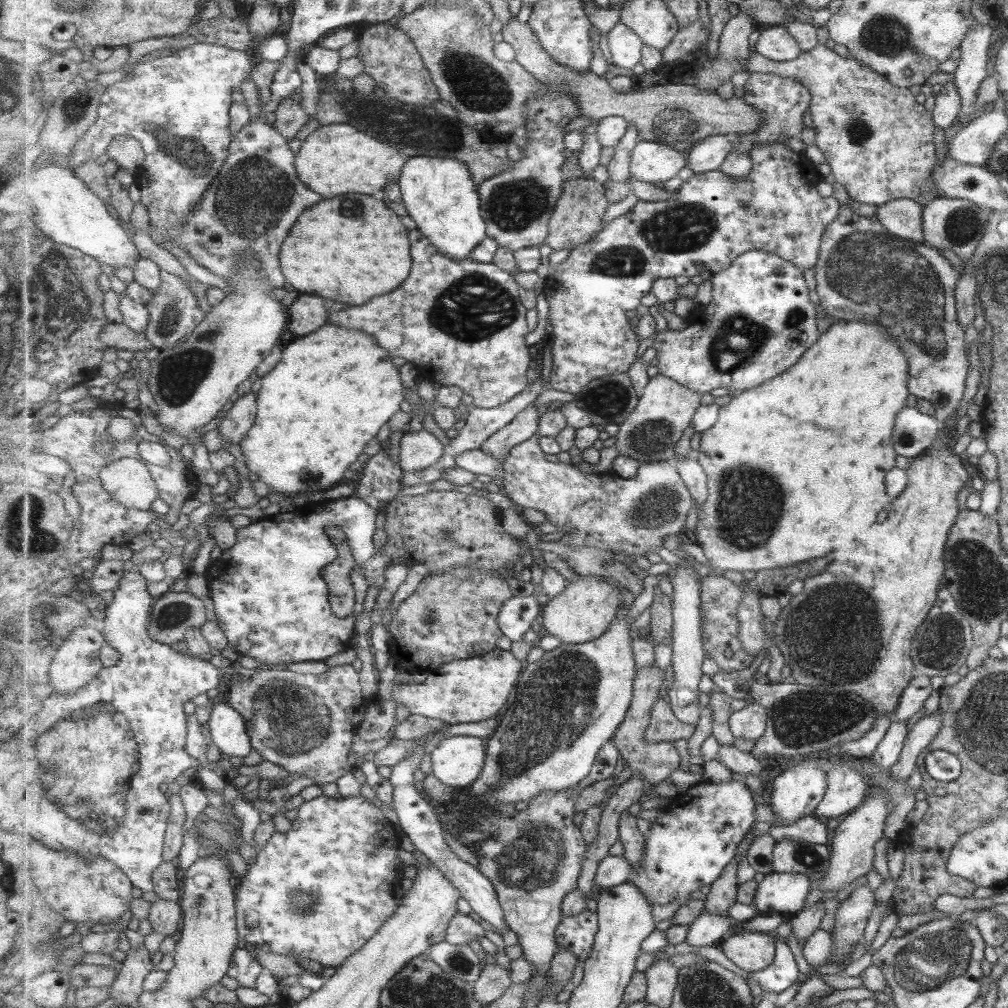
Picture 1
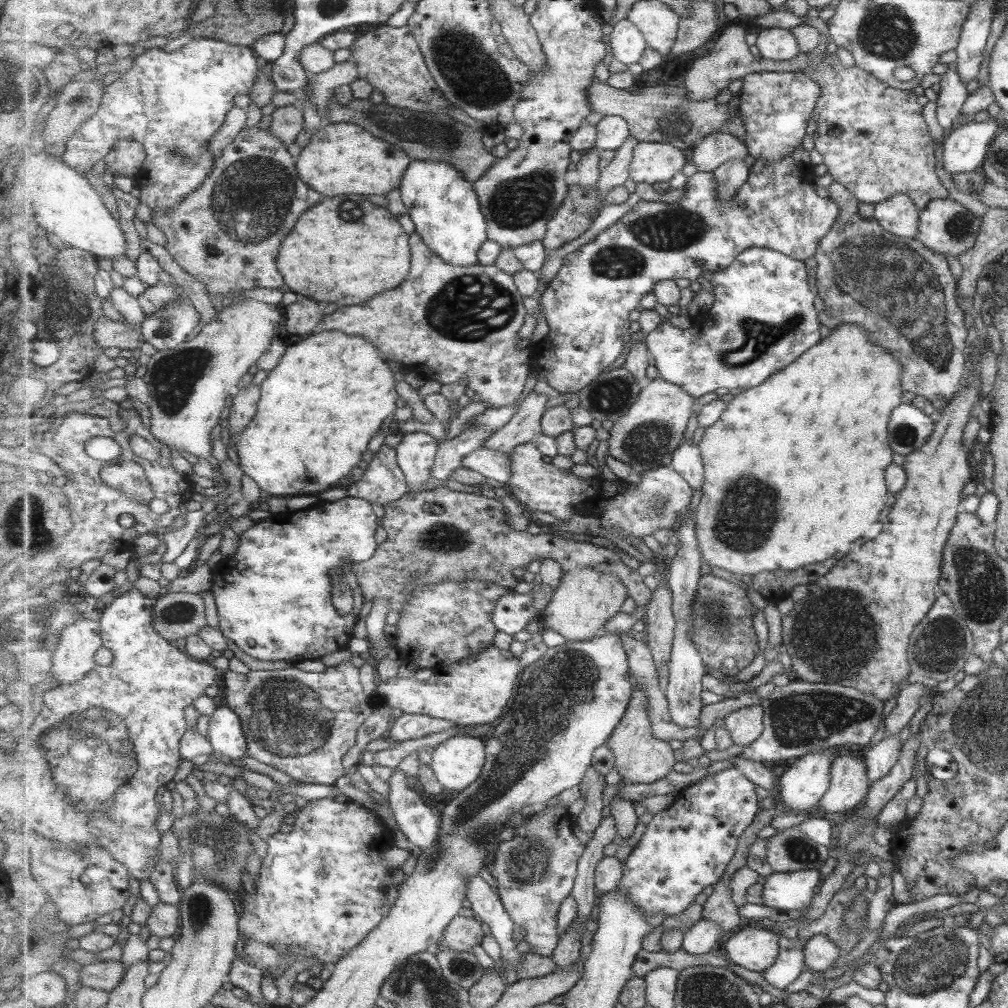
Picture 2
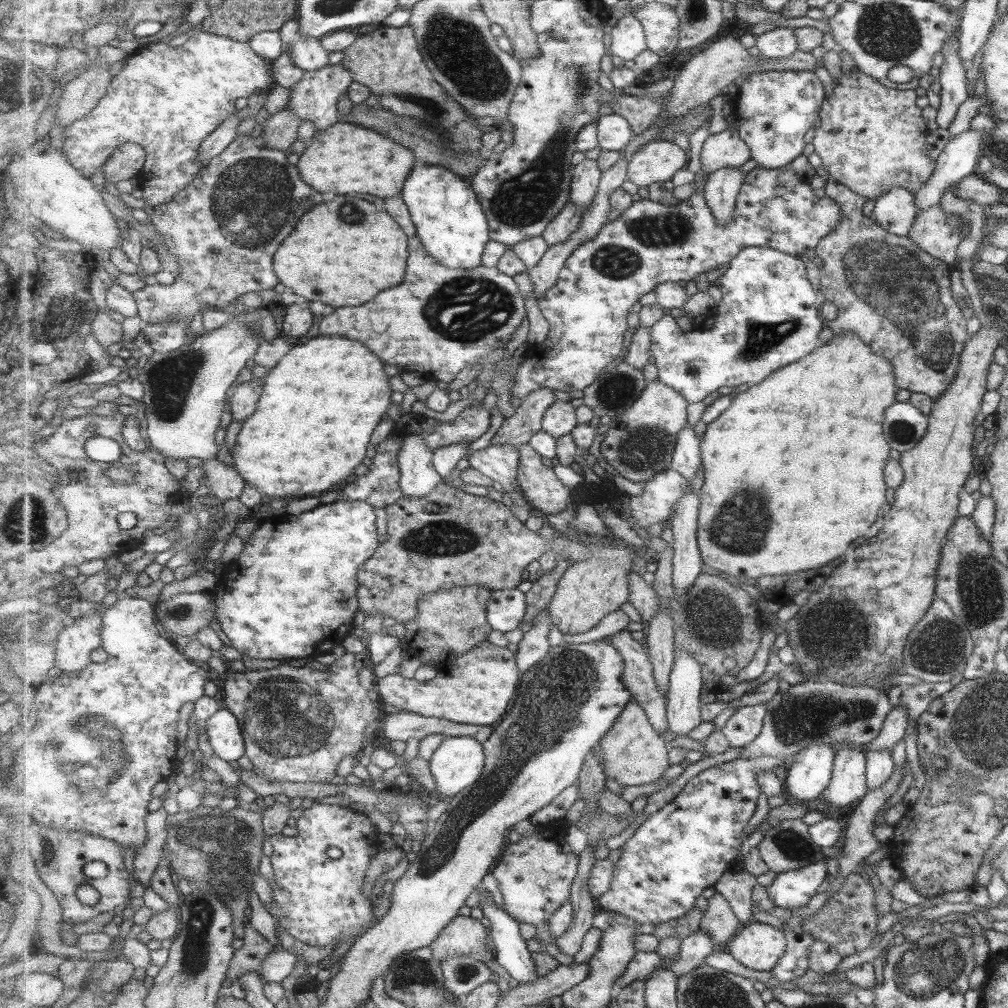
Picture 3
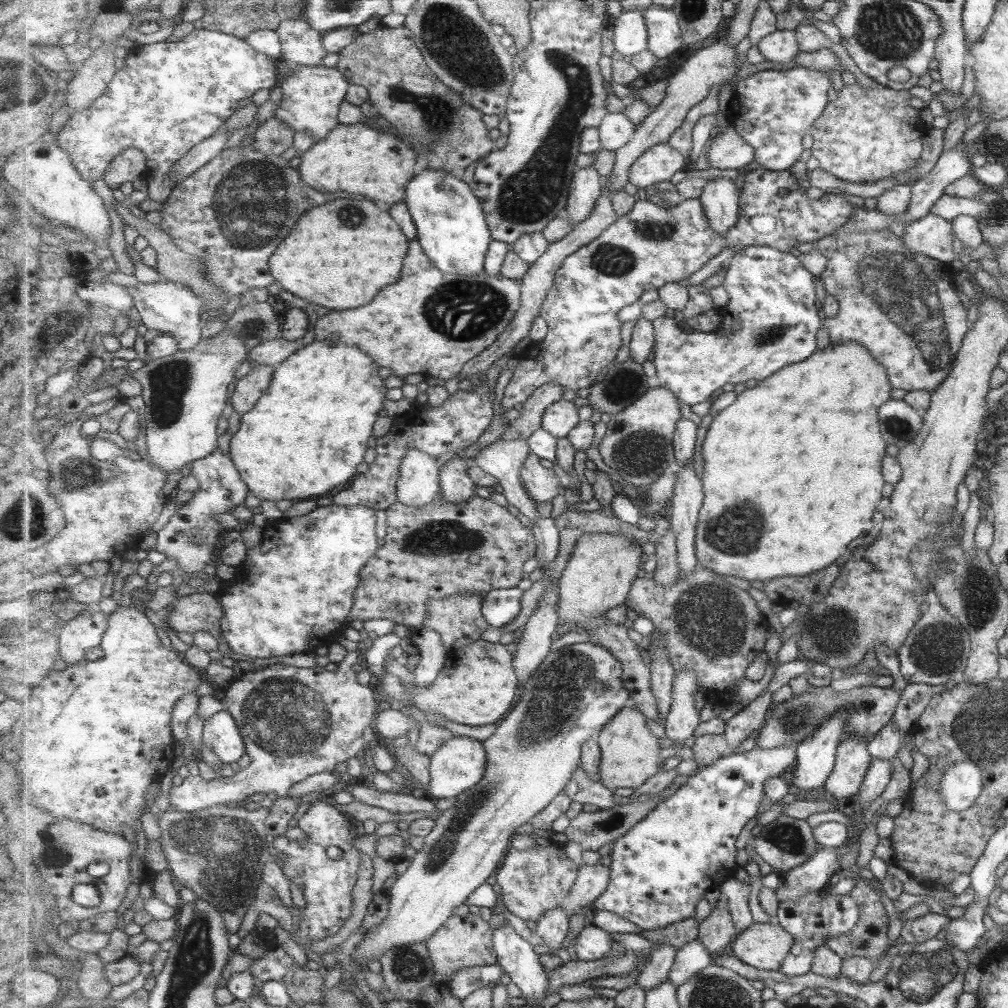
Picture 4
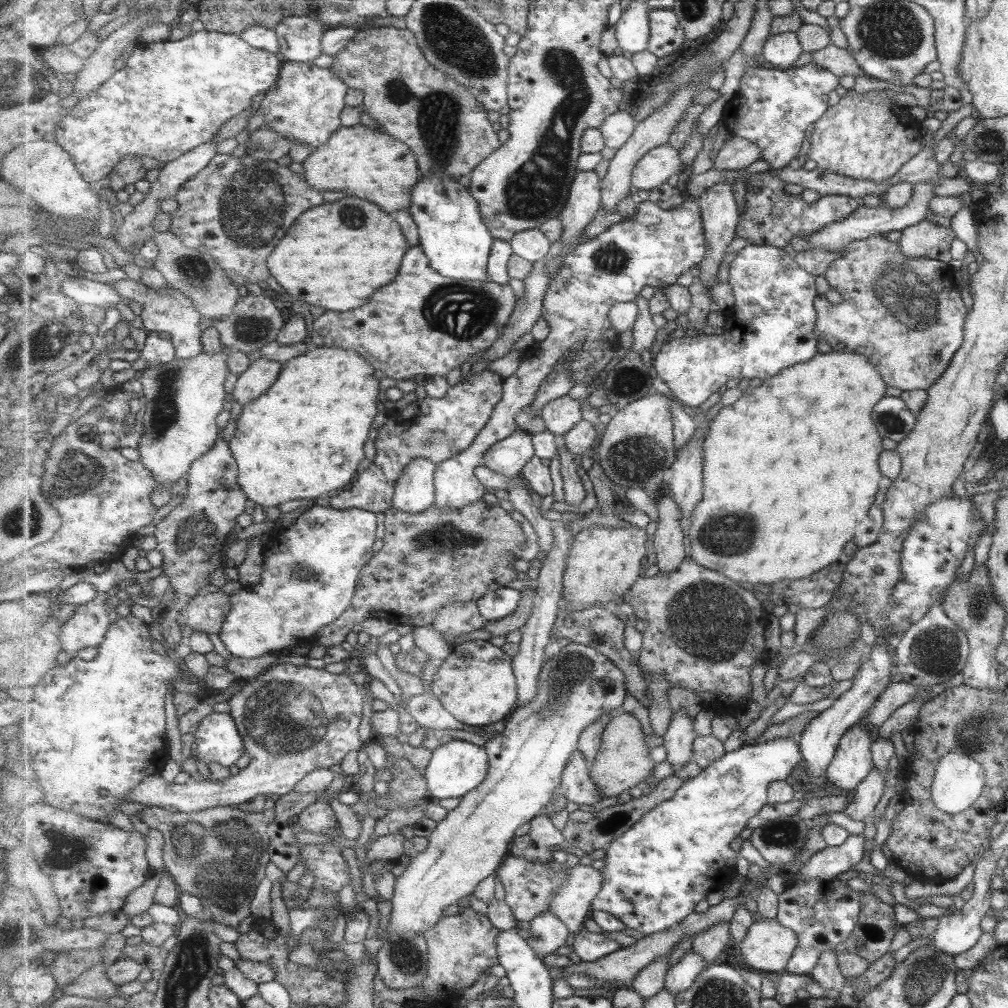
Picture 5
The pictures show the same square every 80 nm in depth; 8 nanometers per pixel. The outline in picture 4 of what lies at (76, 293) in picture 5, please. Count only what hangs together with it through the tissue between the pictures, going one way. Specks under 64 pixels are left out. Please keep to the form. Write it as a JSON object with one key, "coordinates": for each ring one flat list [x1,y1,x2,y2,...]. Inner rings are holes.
{"coordinates":[[87,282,85,286,77,289,77,296,85,302,107,304,123,314,129,314,131,308,135,307,133,296,127,292,127,287,111,282,101,284]]}

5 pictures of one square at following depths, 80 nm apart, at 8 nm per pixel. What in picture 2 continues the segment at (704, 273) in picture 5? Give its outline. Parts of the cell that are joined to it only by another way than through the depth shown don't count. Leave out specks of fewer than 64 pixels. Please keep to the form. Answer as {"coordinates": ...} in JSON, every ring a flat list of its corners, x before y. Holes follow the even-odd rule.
{"coordinates":[[733,159,722,164,714,173,720,184,720,199,728,201,749,180,751,167,743,159]]}

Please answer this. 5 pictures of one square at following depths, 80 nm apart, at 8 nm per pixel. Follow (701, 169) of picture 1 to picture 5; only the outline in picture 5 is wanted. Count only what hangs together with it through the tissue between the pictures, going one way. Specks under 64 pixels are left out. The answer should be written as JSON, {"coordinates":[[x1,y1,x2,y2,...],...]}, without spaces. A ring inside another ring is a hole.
{"coordinates":[[732,135,718,150,713,166,719,170,744,170,762,160,762,150,745,137]]}

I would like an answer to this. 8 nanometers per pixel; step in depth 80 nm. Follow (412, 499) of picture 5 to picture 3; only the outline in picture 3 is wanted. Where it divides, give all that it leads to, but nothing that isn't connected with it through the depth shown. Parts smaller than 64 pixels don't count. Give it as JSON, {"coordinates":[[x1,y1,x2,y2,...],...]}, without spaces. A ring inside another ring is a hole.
{"coordinates":[[405,436,398,454,404,496,417,500,429,495,441,483,443,478,437,472,433,459,434,450,422,436]]}

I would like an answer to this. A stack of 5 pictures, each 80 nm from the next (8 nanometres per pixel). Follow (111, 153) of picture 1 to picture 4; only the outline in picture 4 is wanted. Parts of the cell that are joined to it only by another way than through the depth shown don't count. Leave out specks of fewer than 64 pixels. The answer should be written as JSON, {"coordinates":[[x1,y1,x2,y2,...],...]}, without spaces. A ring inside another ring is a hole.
{"coordinates":[[125,148,112,160,103,179,111,189,118,188,123,182,140,179,139,176,147,170,147,167,148,158,142,150]]}

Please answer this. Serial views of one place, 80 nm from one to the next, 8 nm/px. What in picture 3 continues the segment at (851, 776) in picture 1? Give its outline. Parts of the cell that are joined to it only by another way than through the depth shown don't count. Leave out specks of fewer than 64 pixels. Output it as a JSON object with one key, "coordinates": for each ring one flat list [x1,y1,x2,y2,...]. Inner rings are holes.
{"coordinates":[[835,749,832,764,832,777,825,789,824,800,833,808,845,808,857,802,865,794,865,776,863,776,865,756,857,750]]}

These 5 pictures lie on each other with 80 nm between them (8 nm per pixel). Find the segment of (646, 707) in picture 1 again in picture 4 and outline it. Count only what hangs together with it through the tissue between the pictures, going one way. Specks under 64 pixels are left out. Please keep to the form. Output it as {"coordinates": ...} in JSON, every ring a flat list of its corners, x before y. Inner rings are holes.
{"coordinates":[[632,702,597,736,602,751,601,782,615,792,617,788,636,789,643,786,651,776,663,771,665,760,661,758,659,738,649,730,647,717]]}

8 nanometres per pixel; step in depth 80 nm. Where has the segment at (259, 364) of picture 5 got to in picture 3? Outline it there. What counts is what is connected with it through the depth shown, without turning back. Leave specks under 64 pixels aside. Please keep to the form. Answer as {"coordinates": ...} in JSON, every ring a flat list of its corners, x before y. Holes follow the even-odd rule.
{"coordinates":[[253,378,249,382,237,386,235,393,229,399,232,419,235,422,242,425,251,415,255,414,262,396,264,380,265,378]]}

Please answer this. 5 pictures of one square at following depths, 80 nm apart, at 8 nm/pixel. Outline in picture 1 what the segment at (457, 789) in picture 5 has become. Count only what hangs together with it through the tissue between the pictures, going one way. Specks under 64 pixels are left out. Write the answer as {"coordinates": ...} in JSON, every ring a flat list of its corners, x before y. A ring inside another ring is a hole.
{"coordinates":[[473,736,445,738,431,753,435,777,457,790,473,785,488,761,485,740]]}

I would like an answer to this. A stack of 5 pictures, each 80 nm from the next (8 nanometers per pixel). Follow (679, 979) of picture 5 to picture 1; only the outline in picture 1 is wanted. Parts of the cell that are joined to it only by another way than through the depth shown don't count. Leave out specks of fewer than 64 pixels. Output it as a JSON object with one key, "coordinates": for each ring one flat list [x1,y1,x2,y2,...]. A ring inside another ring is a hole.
{"coordinates":[[707,910,692,924,687,943,693,946,713,946,730,934,737,923,732,917,718,915]]}

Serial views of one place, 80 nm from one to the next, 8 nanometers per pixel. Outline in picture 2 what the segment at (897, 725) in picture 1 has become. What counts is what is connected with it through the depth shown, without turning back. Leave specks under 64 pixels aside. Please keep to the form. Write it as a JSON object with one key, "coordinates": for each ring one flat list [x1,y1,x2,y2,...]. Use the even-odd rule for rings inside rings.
{"coordinates":[[887,736,864,752,866,772,869,781,877,782,889,774,900,756,899,736]]}

